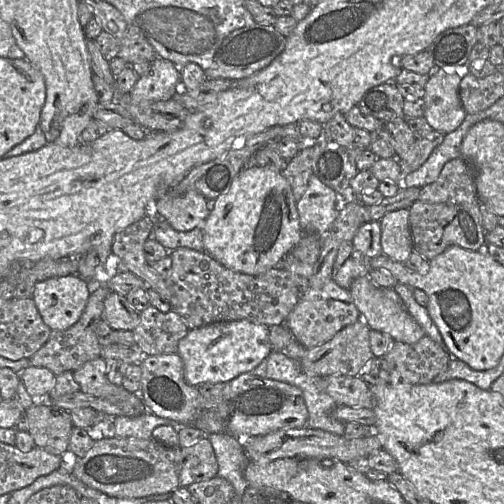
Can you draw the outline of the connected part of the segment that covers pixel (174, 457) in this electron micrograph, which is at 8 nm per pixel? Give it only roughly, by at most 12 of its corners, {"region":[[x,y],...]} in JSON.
{"region":[[95,440],[72,474],[117,498],[171,494],[180,452]]}

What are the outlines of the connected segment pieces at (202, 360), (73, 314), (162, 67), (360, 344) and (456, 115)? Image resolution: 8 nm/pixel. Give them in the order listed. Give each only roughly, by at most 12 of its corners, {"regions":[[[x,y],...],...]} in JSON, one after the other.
{"regions":[[[248,320],[189,330],[185,381],[228,383],[272,352],[269,327]],[[77,274],[35,283],[32,299],[52,331],[79,320],[93,288]],[[155,58],[130,91],[134,102],[166,101],[181,73]],[[360,320],[305,349],[310,376],[357,376],[374,356]],[[436,68],[425,85],[424,117],[454,131],[467,115],[461,70]]]}

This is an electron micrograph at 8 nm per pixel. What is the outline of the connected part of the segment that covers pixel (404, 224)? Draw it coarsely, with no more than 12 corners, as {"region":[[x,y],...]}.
{"region":[[408,209],[380,220],[382,254],[404,263],[413,251]]}

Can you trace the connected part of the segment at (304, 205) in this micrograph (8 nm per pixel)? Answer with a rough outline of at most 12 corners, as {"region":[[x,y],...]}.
{"region":[[312,174],[296,209],[302,233],[323,235],[336,192]]}

